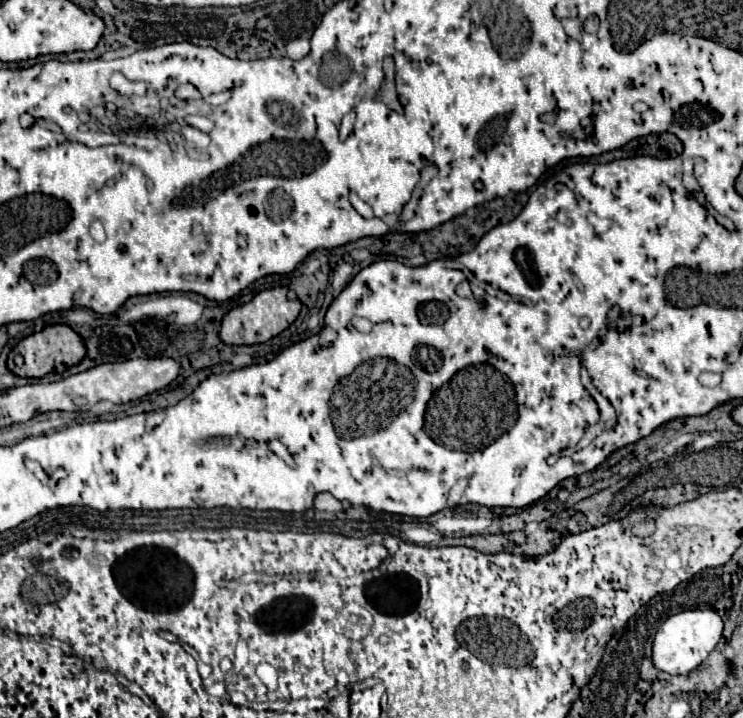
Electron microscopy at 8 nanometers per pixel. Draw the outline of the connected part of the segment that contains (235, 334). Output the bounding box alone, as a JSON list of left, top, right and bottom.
[219,287,301,345]

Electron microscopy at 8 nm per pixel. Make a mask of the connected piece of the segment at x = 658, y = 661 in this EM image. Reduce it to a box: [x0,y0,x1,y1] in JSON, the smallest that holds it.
[653,611,723,675]

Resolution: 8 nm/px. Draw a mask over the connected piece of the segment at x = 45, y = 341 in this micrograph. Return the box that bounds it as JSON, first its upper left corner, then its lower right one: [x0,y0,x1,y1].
[7,325,85,377]

